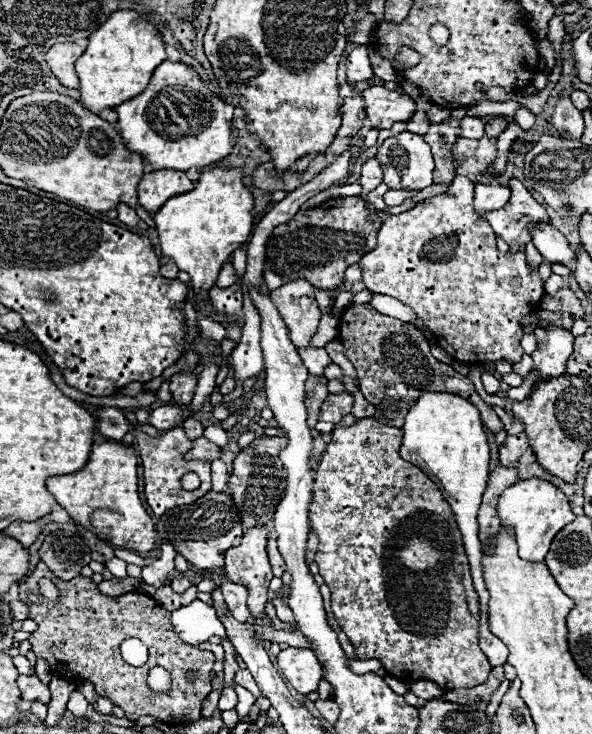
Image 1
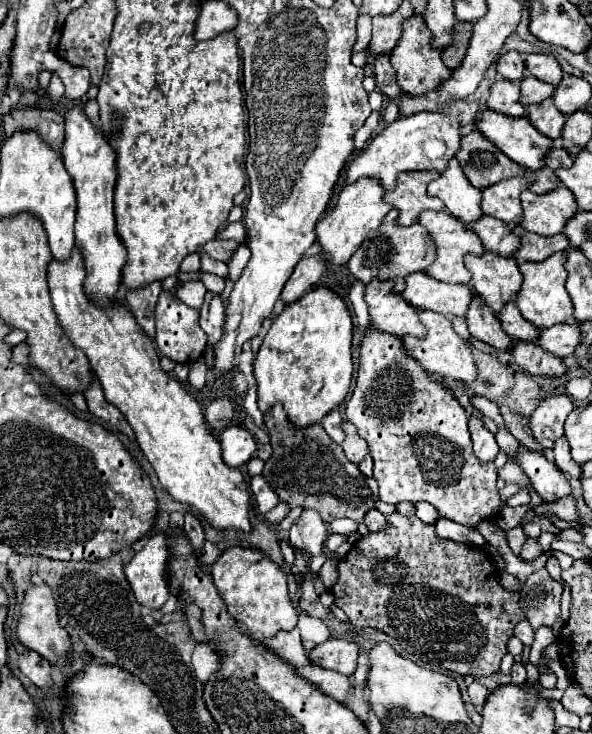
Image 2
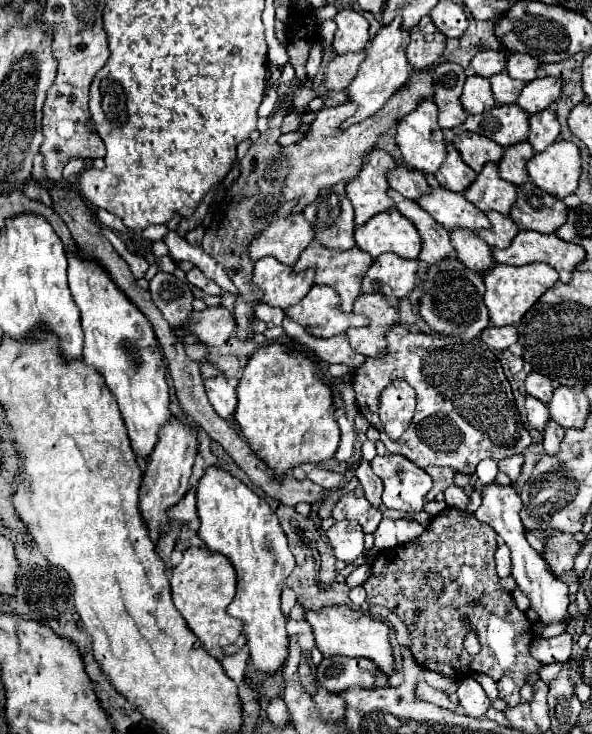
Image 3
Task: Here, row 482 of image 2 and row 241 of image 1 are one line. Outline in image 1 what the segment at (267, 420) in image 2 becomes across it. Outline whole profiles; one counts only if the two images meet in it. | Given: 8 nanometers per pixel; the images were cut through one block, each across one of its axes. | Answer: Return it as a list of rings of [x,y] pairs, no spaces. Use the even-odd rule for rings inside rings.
[[[340,198],[336,210],[338,214],[330,214],[328,200],[316,208],[300,210],[290,222],[278,226],[266,246],[266,270],[274,270],[284,280],[306,278],[322,290],[340,286],[346,268],[376,248],[382,214],[386,212],[376,210],[376,214],[370,214],[366,202],[360,198]]]

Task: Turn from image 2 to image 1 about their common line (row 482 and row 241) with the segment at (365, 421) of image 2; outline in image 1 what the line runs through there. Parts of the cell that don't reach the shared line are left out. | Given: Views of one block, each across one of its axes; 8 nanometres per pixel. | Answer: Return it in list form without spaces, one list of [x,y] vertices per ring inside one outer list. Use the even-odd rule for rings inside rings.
[[[456,174],[446,194],[426,198],[408,212],[388,216],[378,230],[378,246],[359,262],[362,281],[370,292],[398,298],[406,306],[414,308],[418,318],[432,330],[438,344],[452,358],[462,362],[506,360],[516,364],[524,356],[520,346],[524,334],[520,328],[520,318],[536,310],[538,302],[546,294],[544,280],[540,280],[538,270],[530,268],[524,252],[498,252],[496,234],[490,224],[480,220],[474,212],[472,196],[472,182],[466,176]]]

